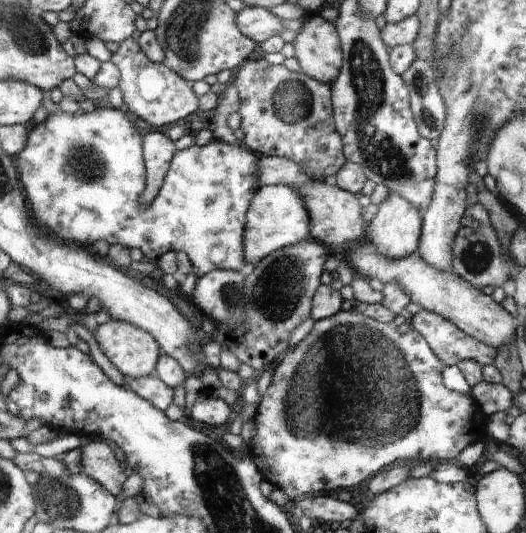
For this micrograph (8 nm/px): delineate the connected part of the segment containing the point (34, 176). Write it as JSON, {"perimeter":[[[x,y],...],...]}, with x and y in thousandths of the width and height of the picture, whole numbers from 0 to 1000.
{"perimeter":[[[200,191],[184,193],[183,205],[171,208],[171,212],[158,206],[152,212],[106,206],[99,214],[91,214],[87,223],[65,238],[65,244],[51,253],[49,272],[30,296],[36,306],[38,336],[44,336],[46,351],[53,351],[53,377],[61,381],[61,403],[68,405],[68,415],[76,418],[76,433],[84,437],[101,443],[110,441],[114,448],[127,454],[152,452],[152,460],[165,465],[175,462],[171,456],[194,448],[205,454],[207,460],[228,458],[245,467],[262,463],[262,467],[270,469],[276,486],[293,493],[317,471],[331,469],[335,475],[354,475],[365,497],[367,512],[376,522],[384,520],[386,514],[399,512],[409,503],[452,510],[468,493],[468,480],[462,469],[462,454],[468,443],[468,403],[490,356],[489,326],[494,293],[477,280],[468,278],[458,266],[433,270],[422,263],[407,261],[390,274],[375,274],[371,270],[359,278],[338,281],[325,298],[323,317],[312,330],[312,343],[304,351],[304,358],[281,385],[270,381],[270,253],[247,235],[247,227],[236,220],[236,212],[228,205],[215,203]]]}

